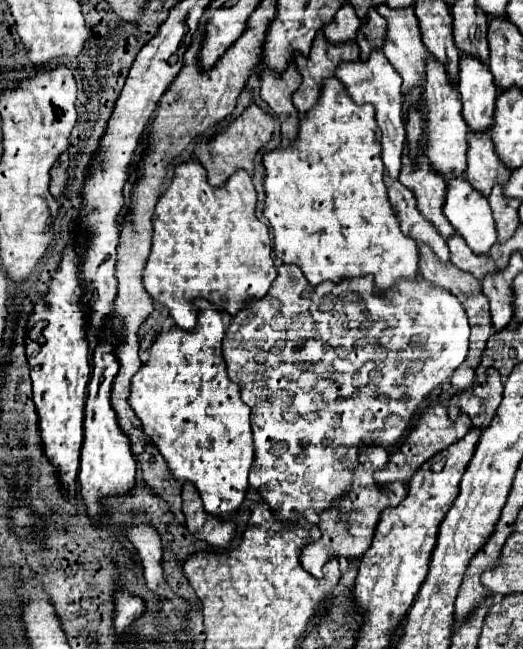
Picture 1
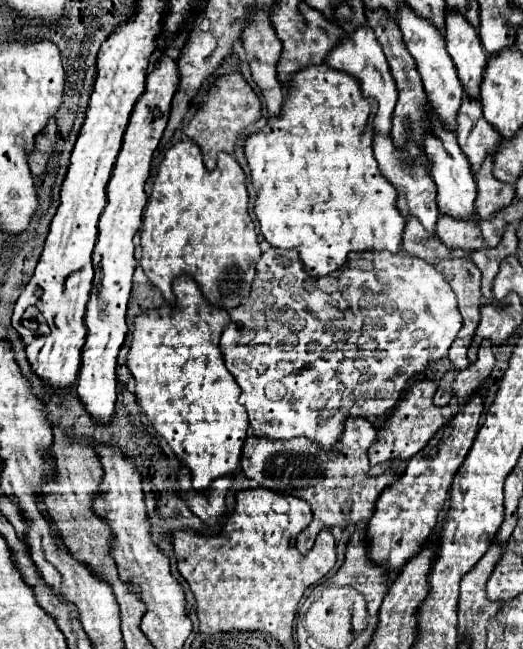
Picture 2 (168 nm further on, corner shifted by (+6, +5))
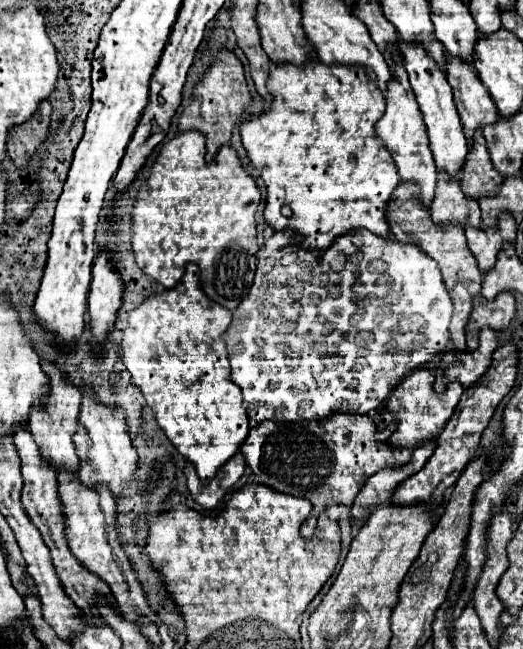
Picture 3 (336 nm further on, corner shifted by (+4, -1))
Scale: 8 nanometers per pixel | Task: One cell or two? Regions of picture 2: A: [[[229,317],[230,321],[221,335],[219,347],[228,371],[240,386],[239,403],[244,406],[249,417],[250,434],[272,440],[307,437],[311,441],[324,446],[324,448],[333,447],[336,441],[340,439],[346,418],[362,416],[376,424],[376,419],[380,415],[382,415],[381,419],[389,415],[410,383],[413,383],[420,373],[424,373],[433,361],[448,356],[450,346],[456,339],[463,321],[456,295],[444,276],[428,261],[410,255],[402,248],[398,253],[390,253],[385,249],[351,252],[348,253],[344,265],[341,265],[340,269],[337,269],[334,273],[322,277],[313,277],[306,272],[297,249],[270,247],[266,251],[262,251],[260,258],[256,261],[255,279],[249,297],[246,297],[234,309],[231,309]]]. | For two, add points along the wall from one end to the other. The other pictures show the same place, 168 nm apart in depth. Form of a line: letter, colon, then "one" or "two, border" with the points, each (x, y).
A: one

